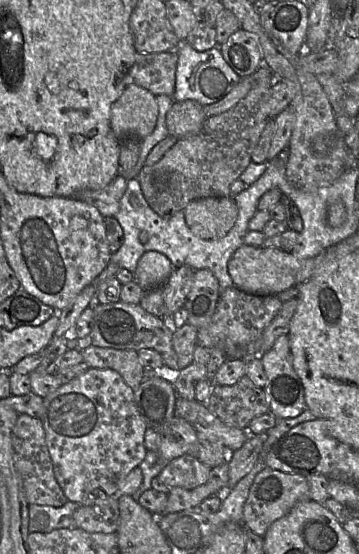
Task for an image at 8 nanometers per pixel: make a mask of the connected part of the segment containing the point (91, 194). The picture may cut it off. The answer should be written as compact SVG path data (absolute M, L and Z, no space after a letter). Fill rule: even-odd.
M117 175L105 188L84 190L75 197L97 208L104 218L114 217L119 211L120 200L126 190L127 180Z

